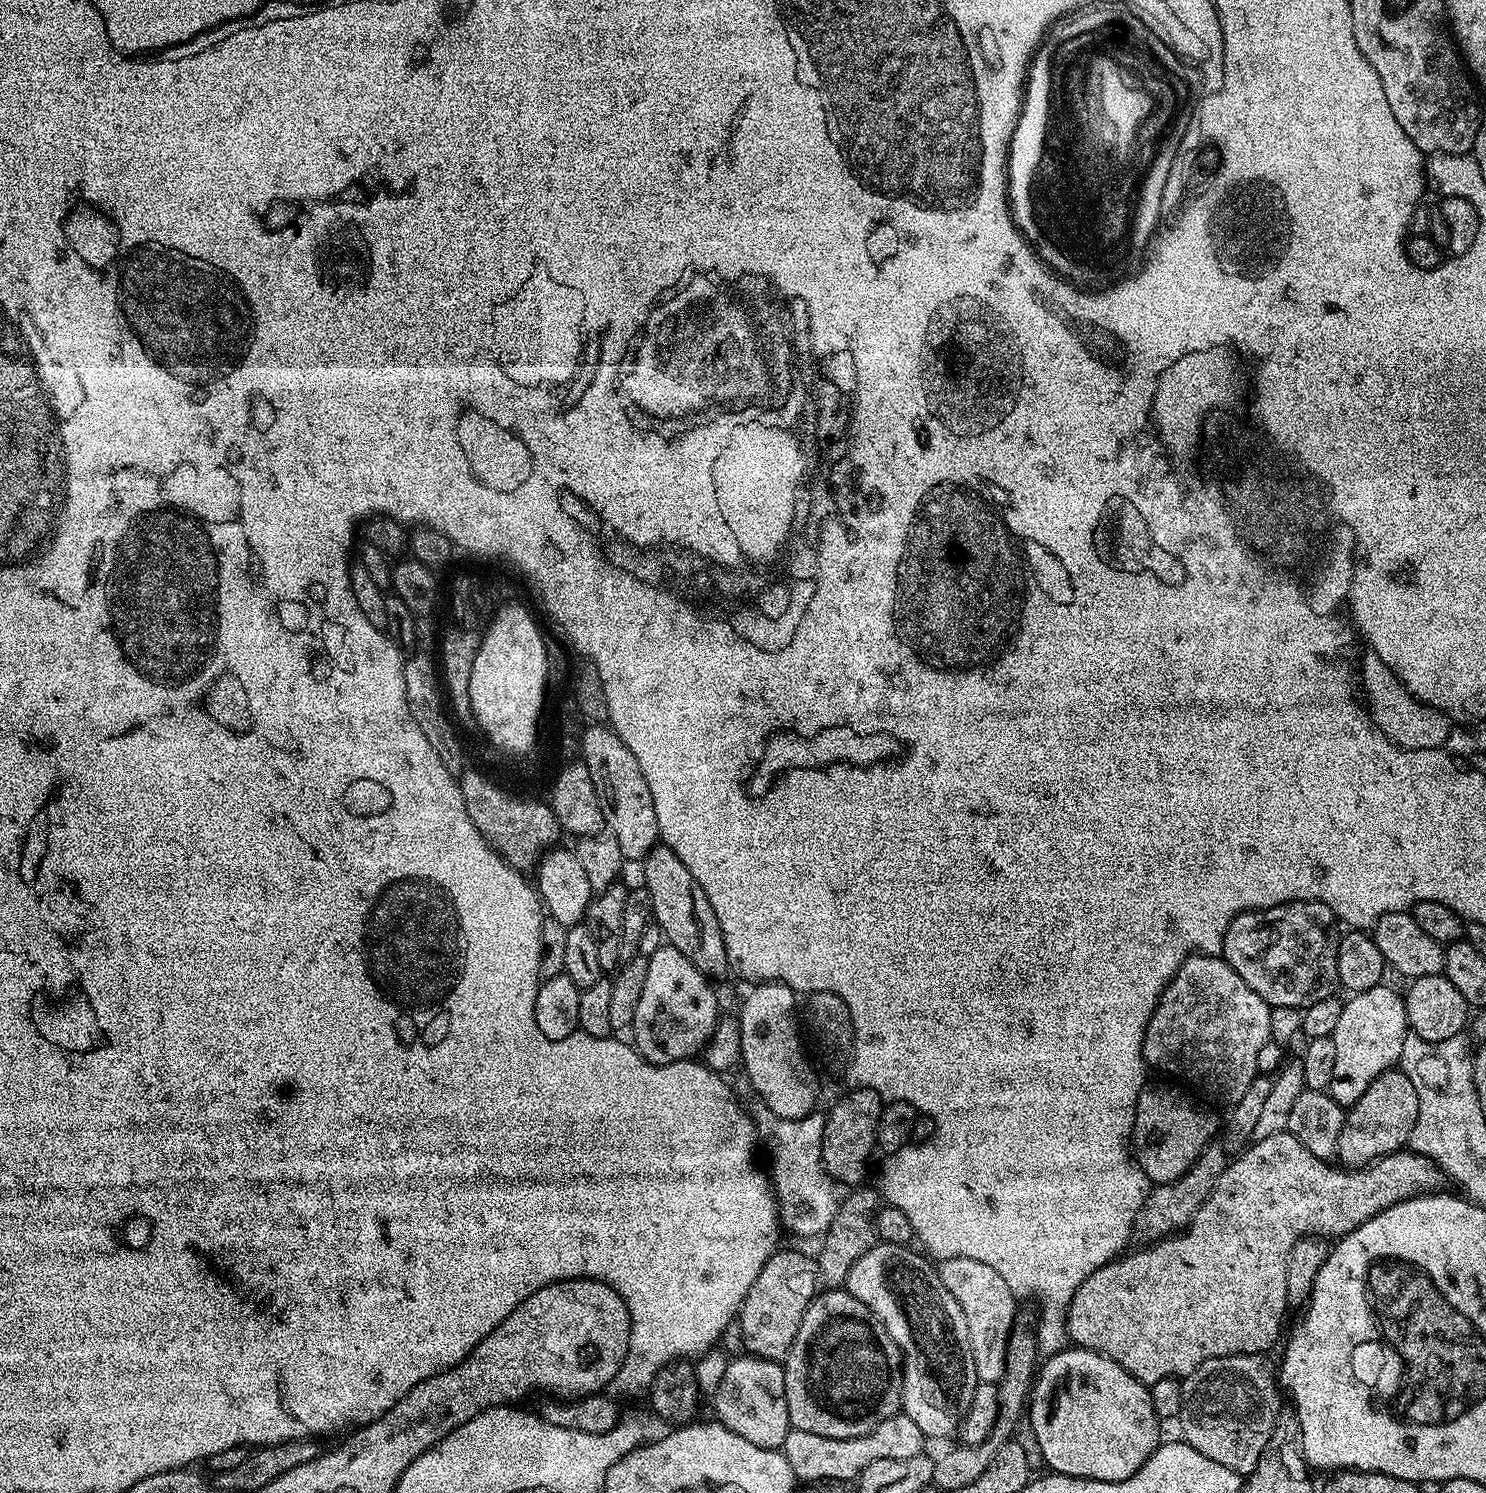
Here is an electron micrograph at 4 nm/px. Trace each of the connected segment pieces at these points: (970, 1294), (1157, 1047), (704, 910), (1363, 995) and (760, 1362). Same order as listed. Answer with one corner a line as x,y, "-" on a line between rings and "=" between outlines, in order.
950,1258
935,1265
942,1286
954,1294
954,1302
966,1318
966,1330
970,1334
970,1350
974,1358
976,1379
981,1384
996,1384
1002,1378
1006,1366
1006,1348
1012,1337
1018,1301
1015,1292
1006,1286
998,1270
986,1266
986,1262
974,1262
974,1258
=
1188,956
1174,974
1174,978
1160,995
1154,1014
1146,1026
1142,1042
1142,1054
1149,1069
1169,1072
1172,1076
1181,1076
1192,1084
1197,1084
1204,1092
1212,1096
1221,1096
1227,1102
1235,1102
1250,1090
1250,1082
1259,1073
1258,1054
1262,1046
1271,1041
1270,1014
1272,1008
1262,997
1254,994
1235,970
1220,956
=
657,846
644,857
643,887
648,890
648,897
652,903
652,919
663,932
663,939
671,947
676,948
703,976
729,975
728,959
726,958
726,942
722,934
722,926
718,926
718,918
714,914
714,906
710,906
710,898
702,894
702,886
694,882
694,874
682,866
682,858
674,854
674,850
=
1381,982
1377,988
1349,995
1344,1000
1342,1018
1338,1018
1338,1026
1334,1026
1331,1035
1338,1059
1334,1062
1334,1078
1330,1078
1330,1086
1326,1090
1328,1095
1345,1106
1356,1104
1358,1098
1362,1098
1362,1094
1370,1090
1370,1082
1374,1082
1374,1078
1378,1078
1383,1072
1393,1071
1399,1065
1402,1042
1409,1032
1404,997
1399,991
1396,993
1394,989
1387,988
1387,983
=
740,1354
737,1360
729,1359
726,1374
722,1374
722,1382
714,1389
714,1396
715,1419
724,1424
726,1430
738,1434
738,1438
746,1438
746,1442
754,1442
754,1446
783,1449
790,1425
784,1370
777,1361
751,1354

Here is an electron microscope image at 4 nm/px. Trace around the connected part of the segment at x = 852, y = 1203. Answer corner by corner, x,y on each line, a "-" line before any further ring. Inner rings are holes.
868,1186
855,1189
841,1199
838,1214
821,1237
820,1252
816,1254
816,1283
823,1291
841,1289
848,1281
853,1264
876,1243
874,1213
880,1202
879,1193

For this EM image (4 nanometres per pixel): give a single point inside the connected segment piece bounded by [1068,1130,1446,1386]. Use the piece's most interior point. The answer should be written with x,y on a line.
1217,1288

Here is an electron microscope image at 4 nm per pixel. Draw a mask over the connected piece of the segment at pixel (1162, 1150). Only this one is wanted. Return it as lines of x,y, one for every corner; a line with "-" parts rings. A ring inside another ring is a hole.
1149,1083
1138,1094
1136,1117
1132,1127
1131,1147
1134,1159
1153,1184
1169,1184
1199,1158
1204,1149
1217,1139
1221,1127
1221,1117
1216,1117
1204,1104
1199,1104
1192,1096
1187,1096
1180,1088
1168,1084

